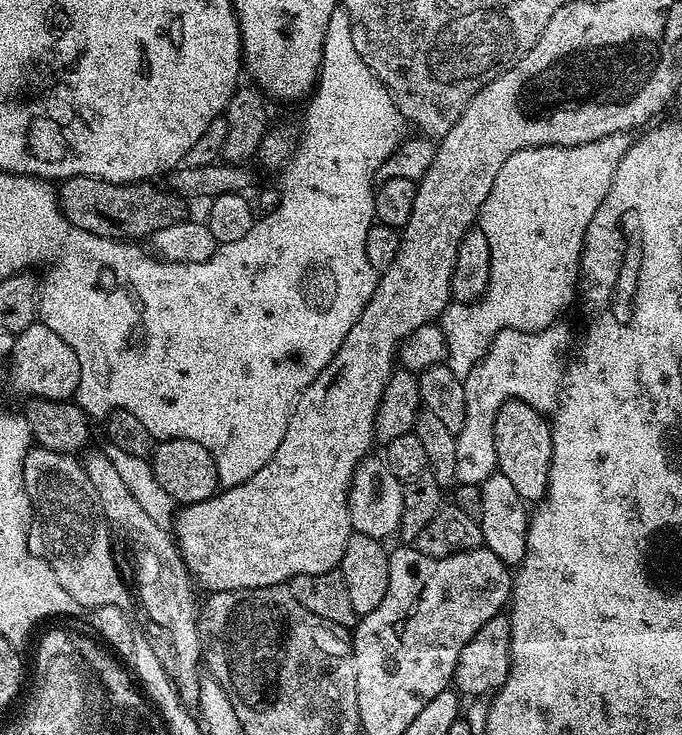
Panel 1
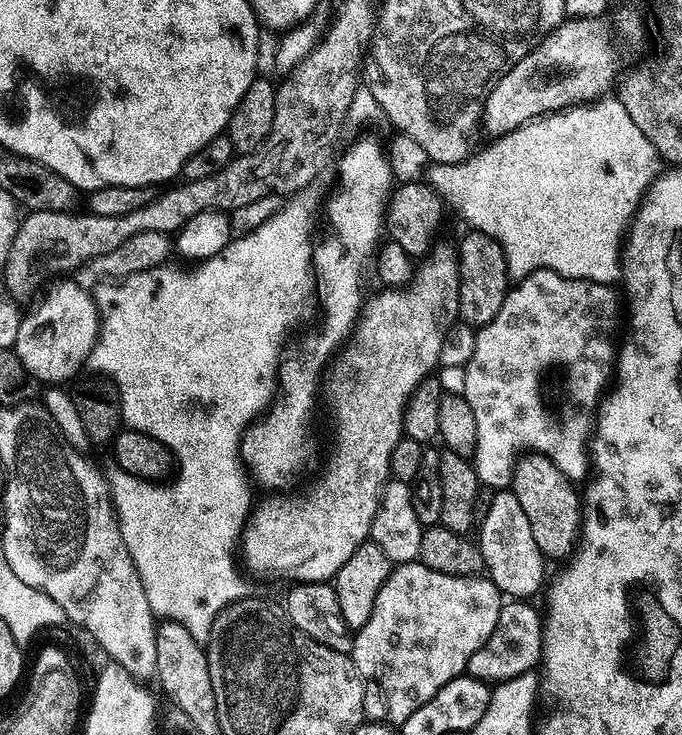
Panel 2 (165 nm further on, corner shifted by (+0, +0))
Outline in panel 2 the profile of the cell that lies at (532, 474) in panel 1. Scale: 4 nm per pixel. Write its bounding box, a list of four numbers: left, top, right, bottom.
[510,452,582,561]

